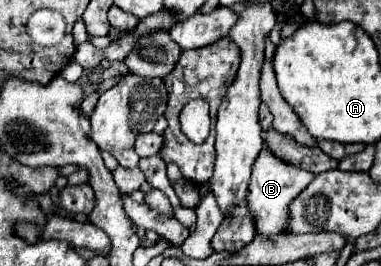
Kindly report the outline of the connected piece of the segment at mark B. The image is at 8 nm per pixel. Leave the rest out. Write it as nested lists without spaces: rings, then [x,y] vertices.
[[[266,147],[262,149],[262,153],[258,155],[254,169],[252,169],[252,177],[250,177],[250,187],[248,187],[248,209],[254,215],[254,227],[258,235],[266,235],[266,237],[274,237],[280,233],[288,233],[286,223],[290,223],[290,203],[294,201],[294,197],[298,193],[302,193],[310,181],[314,179],[314,175],[310,175],[310,171],[292,167],[282,163],[280,159],[276,159]]]

